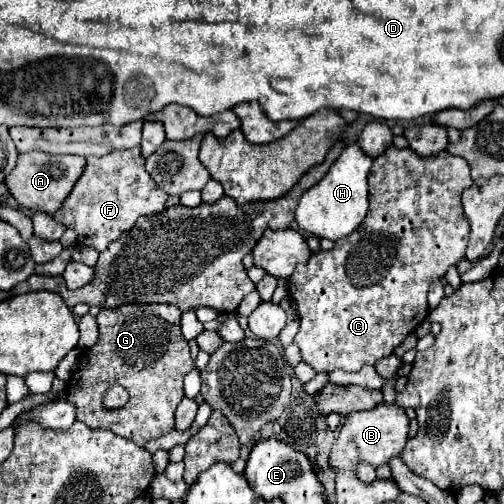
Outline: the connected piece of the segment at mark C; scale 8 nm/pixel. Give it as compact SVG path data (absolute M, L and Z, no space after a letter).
M391 146L373 160L369 174L369 216L365 216L361 228L353 236L339 240L333 250L311 254L309 262L297 264L289 278L289 296L299 314L299 332L293 342L299 346L305 364L319 374L333 370L359 372L365 364L375 364L391 356L405 336L415 332L427 318L429 286L465 256L469 220L463 212L461 192L473 184L469 172L469 164L447 150L423 158L411 148L399 150Z

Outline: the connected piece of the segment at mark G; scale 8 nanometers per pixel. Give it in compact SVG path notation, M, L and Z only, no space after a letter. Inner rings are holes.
M127 304L115 310L101 310L97 316L97 324L97 344L83 350L79 368L67 382L69 400L77 404L77 420L83 420L89 428L109 428L117 432L117 436L133 440L137 446L173 432L175 408L183 398L183 376L195 368L195 362L189 354L189 342L181 334L181 310L169 304ZM113 384L119 384L129 392L127 406L117 410L103 406L103 396Z

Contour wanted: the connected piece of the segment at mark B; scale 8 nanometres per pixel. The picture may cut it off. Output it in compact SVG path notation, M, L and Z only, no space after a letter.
M381 402L371 410L353 412L343 420L343 424L339 428L335 450L331 450L331 466L335 470L341 470L341 468L355 470L359 460L369 462L375 468L381 464L387 464L393 456L399 456L401 450L405 448L407 430L409 430L409 418L405 414L405 408L401 408L397 404Z

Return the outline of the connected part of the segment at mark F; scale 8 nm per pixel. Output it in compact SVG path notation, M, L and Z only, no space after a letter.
M135 146L129 150L115 150L101 158L87 158L87 168L81 180L77 180L73 192L53 218L73 228L81 246L91 246L103 252L109 242L131 230L139 216L161 212L165 208L165 200L167 194L161 192L155 180L145 172L145 158L141 156L141 148Z

